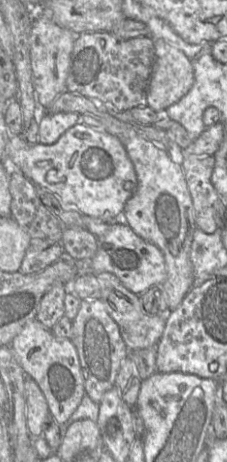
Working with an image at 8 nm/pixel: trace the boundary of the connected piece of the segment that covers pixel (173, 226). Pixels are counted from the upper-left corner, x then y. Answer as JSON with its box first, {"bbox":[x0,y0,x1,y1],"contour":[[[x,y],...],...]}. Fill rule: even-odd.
{"bbox":[79,114,197,311],"contour":[[[79,114],[85,125],[116,136],[124,145],[137,176],[137,188],[125,204],[118,223],[129,225],[142,239],[154,244],[162,252],[166,265],[166,279],[162,283],[168,311],[175,310],[194,285],[193,267],[189,258],[192,232],[197,228],[193,203],[179,156],[135,133],[132,129],[104,127],[95,117]]]}

